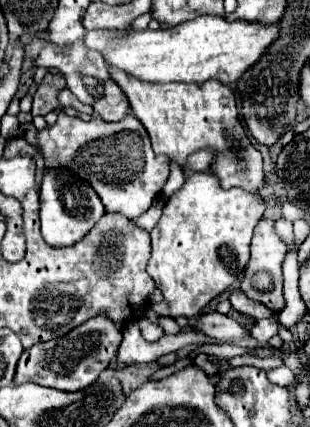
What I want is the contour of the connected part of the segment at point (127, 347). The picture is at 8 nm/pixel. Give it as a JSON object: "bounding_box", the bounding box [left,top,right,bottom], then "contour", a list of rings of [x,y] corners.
{"bounding_box":[117,322,211,364],"contour":[[[131,322],[123,330],[123,342],[117,352],[117,362],[119,364],[155,362],[159,356],[169,354],[169,352],[177,352],[183,346],[205,344],[205,342],[211,342],[211,338],[207,338],[203,334],[195,334],[193,330],[187,330],[187,332],[175,334],[175,336],[163,336],[159,342],[151,344],[141,336],[139,324]]]}

